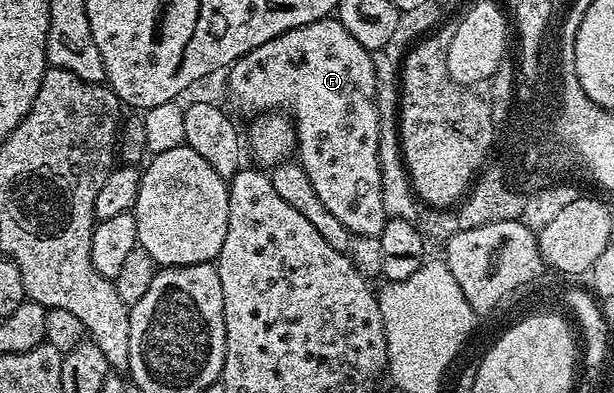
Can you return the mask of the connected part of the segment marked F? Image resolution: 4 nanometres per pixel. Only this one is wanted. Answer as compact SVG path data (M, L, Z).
M336 18L317 20L308 26L289 28L284 34L256 46L231 64L230 96L250 114L285 110L296 121L296 160L302 163L310 188L318 200L350 232L377 238L388 219L382 197L382 171L378 147L382 119L378 113L378 70L371 49L360 46Z

